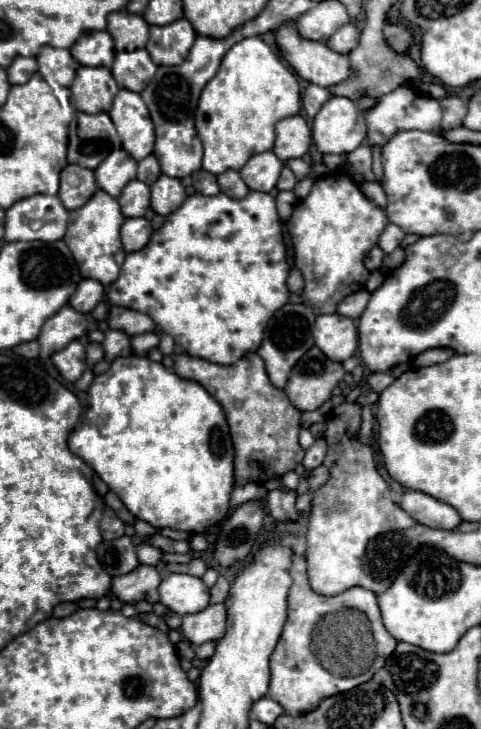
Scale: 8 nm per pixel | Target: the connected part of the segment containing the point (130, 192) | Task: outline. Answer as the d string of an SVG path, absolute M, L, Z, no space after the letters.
M139 179L129 181L121 191L119 205L125 217L143 217L149 207L149 187Z

